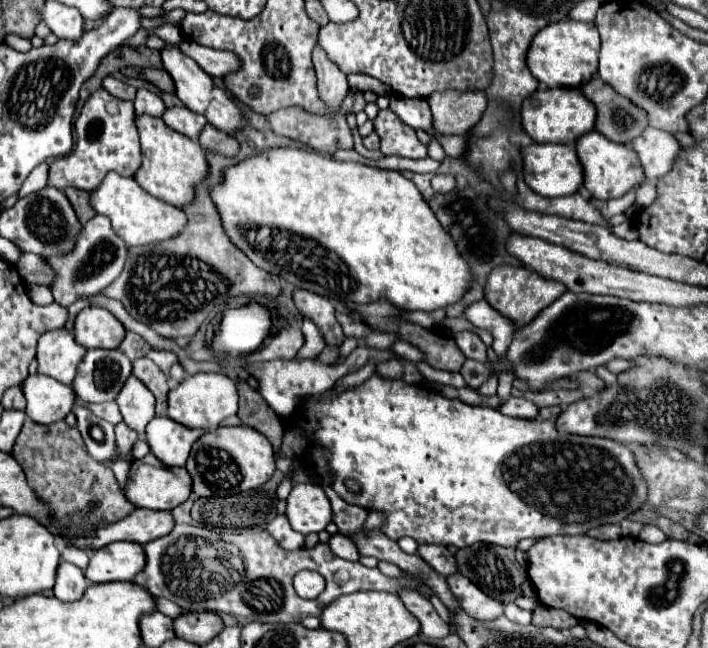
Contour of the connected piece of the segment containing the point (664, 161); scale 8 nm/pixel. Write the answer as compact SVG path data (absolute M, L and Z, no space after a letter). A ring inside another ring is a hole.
M647 127L637 139L633 139L631 145L643 165L647 181L663 177L671 169L673 159L681 149L671 133L657 131L655 127Z

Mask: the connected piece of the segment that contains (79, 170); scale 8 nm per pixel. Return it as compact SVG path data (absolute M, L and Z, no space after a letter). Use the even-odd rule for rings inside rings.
M105 89L95 91L85 101L79 119L75 121L75 135L77 141L73 151L55 159L49 169L49 183L61 191L67 187L95 191L109 171L117 171L123 177L135 177L137 167L141 167L139 131L131 101L117 99Z

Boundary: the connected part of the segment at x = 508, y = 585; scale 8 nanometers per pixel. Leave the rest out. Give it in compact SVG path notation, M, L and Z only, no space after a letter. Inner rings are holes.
M475 543L471 547L459 549L455 553L457 559L457 569L461 575L465 575L469 581L473 581L485 595L501 601L503 605L513 603L517 597L523 595L521 585L527 579L525 569L519 565L515 559L515 549L509 547L499 547L499 545L489 545L489 543Z

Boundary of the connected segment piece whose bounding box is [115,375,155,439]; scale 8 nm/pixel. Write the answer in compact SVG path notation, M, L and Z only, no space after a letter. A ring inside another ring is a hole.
M129 375L125 387L117 395L117 405L121 409L123 421L129 423L131 429L139 431L141 439L145 437L143 431L147 423L155 417L155 397L153 393L135 377Z

